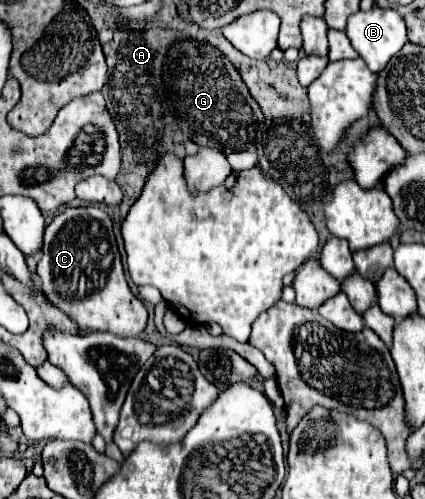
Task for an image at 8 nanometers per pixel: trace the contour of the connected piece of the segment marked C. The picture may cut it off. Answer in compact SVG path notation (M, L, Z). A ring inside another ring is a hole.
M96 205L78 207L78 209L66 207L62 213L58 213L52 219L52 223L46 227L46 233L44 233L42 259L38 261L36 275L42 283L46 297L58 309L62 309L66 315L70 315L80 327L84 327L88 331L110 331L110 333L116 333L122 337L136 337L146 327L148 311L146 311L144 303L130 291L130 287L126 283L120 253L118 253L114 231L112 231L112 221Z

